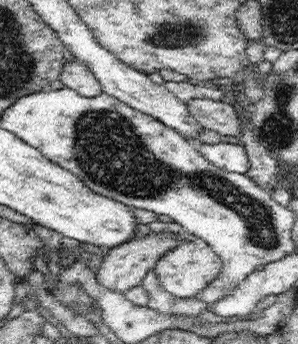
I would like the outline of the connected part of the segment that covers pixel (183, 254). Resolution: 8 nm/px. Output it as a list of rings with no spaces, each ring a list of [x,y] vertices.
[[[181,232],[179,246],[166,253],[156,264],[154,273],[159,283],[175,297],[194,297],[196,293],[207,287],[209,282],[216,280],[222,272],[223,263],[220,256],[215,254],[214,249],[202,238],[192,236],[190,233]]]

